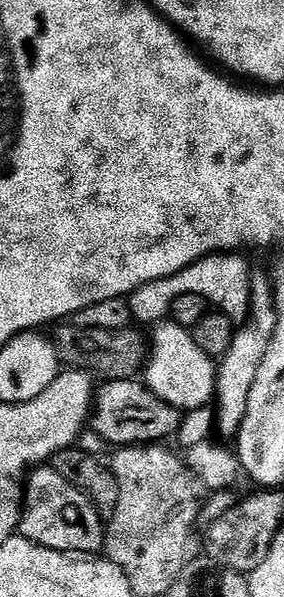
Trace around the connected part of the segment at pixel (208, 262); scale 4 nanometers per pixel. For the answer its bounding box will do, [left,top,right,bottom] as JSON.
[129,253,253,324]

